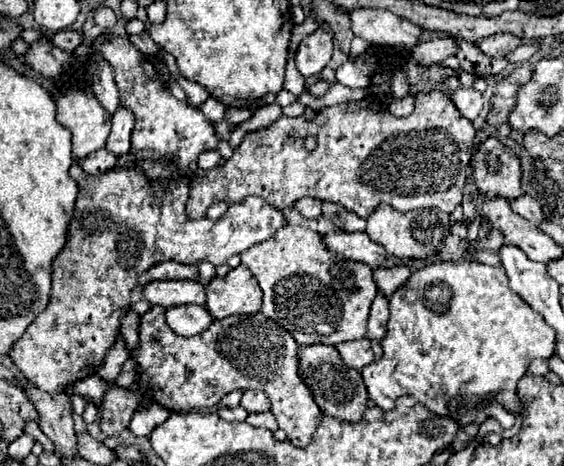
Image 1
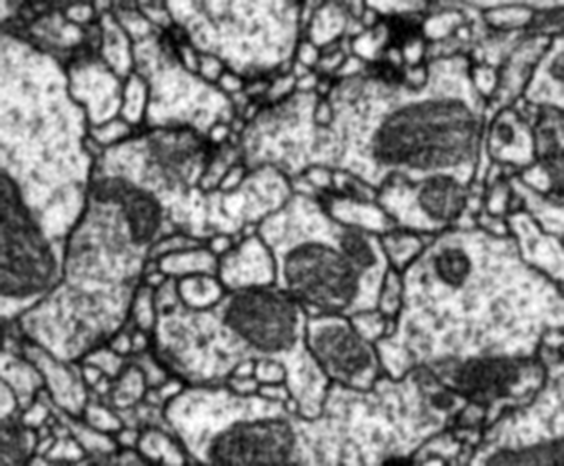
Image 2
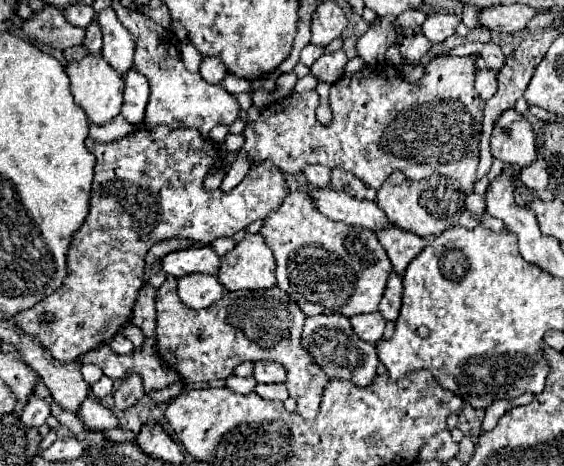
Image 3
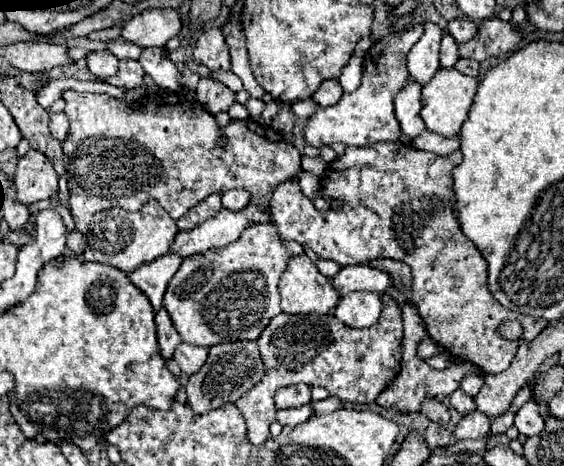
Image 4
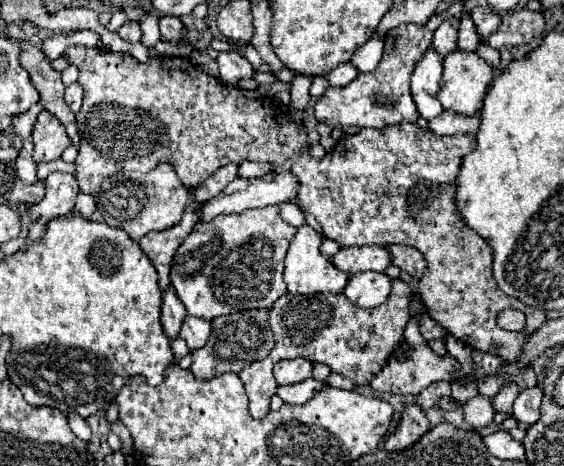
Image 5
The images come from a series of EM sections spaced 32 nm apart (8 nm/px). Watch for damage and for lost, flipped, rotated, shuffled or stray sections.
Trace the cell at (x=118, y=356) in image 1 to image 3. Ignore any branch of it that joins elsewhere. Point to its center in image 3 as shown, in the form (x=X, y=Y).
(x=118, y=345)

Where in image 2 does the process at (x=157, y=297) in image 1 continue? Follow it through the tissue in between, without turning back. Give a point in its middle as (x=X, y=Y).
(x=203, y=262)

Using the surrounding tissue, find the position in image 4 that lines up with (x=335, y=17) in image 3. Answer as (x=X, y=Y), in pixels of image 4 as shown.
(x=206, y=46)

